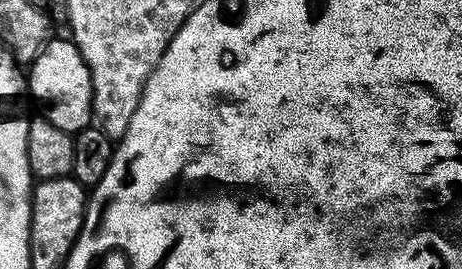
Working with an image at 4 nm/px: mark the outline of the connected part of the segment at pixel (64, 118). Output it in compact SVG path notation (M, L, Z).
M51 39L42 48L42 53L28 68L28 92L34 95L34 100L39 104L41 115L46 117L52 126L60 126L60 130L77 134L85 128L91 127L94 95L90 71L74 44L73 39Z

